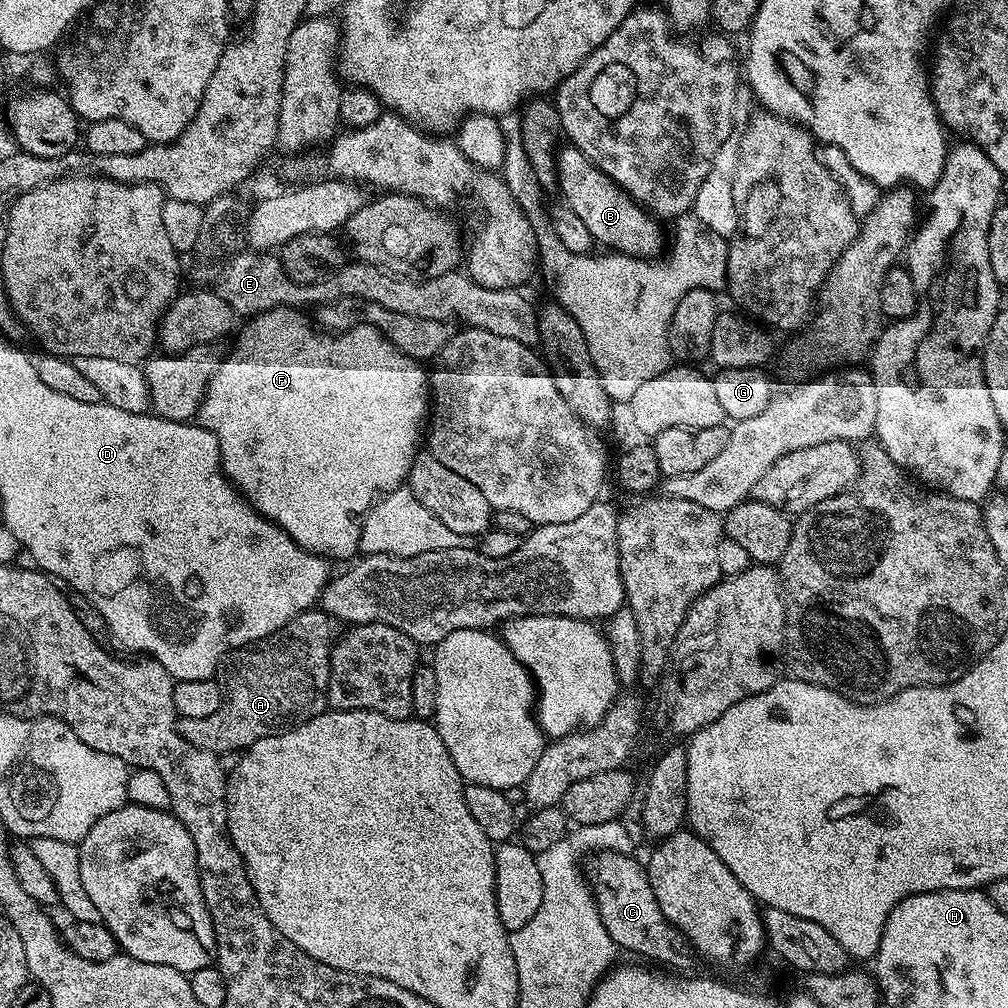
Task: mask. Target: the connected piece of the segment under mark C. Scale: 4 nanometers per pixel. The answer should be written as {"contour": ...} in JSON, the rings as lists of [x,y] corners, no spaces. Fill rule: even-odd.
{"contour":[[[602,852],[595,857],[592,864],[592,876],[590,872],[590,887],[592,895],[596,897],[598,914],[606,926],[606,934],[616,943],[617,949],[628,952],[637,952],[648,960],[657,960],[657,965],[668,970],[688,970],[694,957],[692,943],[687,940],[683,932],[680,932],[662,914],[658,906],[658,898],[654,898],[654,890],[650,886],[648,869],[643,863],[635,860],[635,855],[623,852]]]}

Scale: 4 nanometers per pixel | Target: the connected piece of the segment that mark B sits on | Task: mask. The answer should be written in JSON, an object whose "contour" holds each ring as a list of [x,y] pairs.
{"contour":[[[565,146],[557,151],[556,179],[558,192],[564,195],[563,203],[571,212],[578,214],[578,218],[582,218],[586,230],[590,230],[597,245],[605,244],[605,249],[633,256],[656,254],[652,252],[665,247],[666,236],[664,240],[663,234],[660,233],[661,221],[648,209],[637,204],[601,168],[594,166],[594,162],[590,162],[590,158],[582,154],[582,150]]]}

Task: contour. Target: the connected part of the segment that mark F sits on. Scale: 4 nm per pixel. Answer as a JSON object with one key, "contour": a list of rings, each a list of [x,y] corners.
{"contour":[[[296,307],[270,308],[251,317],[240,333],[237,331],[236,345],[221,360],[210,386],[200,403],[198,423],[210,430],[218,438],[220,467],[241,496],[261,512],[267,520],[272,520],[279,528],[284,528],[298,546],[316,556],[329,561],[348,562],[360,552],[360,528],[364,525],[364,516],[371,510],[381,494],[401,487],[407,481],[411,464],[418,453],[416,443],[421,443],[426,428],[426,413],[430,408],[430,376],[425,365],[410,359],[391,344],[372,324],[356,324],[346,332],[331,333],[321,330],[303,311]]]}

